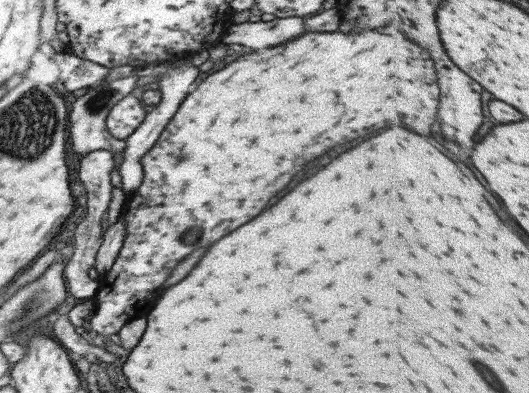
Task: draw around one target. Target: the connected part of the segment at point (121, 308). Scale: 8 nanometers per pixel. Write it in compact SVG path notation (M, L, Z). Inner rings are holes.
M380 27L374 31L348 35L338 31L304 33L286 45L242 55L234 63L208 75L198 85L198 89L180 103L154 147L140 159L142 183L136 193L126 195L122 207L121 215L124 216L127 232L124 244L110 270L97 279L94 312L88 319L92 329L106 337L118 334L130 319L140 315L142 309L148 309L156 303L158 297L148 295L146 291L154 293L156 289L162 289L182 257L190 255L198 247L218 241L220 237L262 213L264 203L268 203L270 197L276 197L276 193L282 191L292 181L292 177L304 169L304 165L322 157L336 145L388 127L408 127L420 135L432 135L432 123L436 123L442 93L436 67L434 63L428 67L426 57L428 55L424 55L424 47L410 41L402 27L400 31L394 31L394 27ZM394 55L404 55L408 65L402 67L404 71L406 67L412 71L412 79L380 77L388 67L388 57ZM244 201L246 207L252 209L226 209L242 207Z

